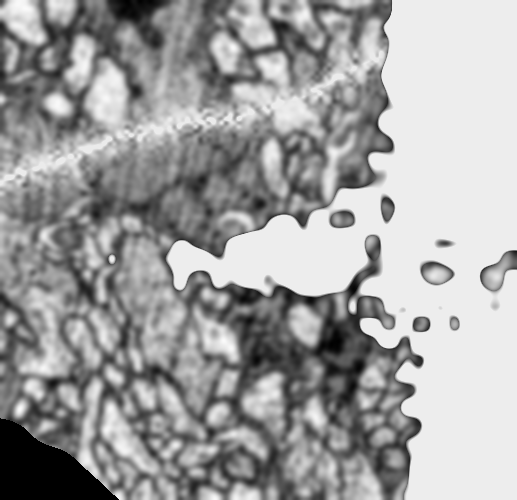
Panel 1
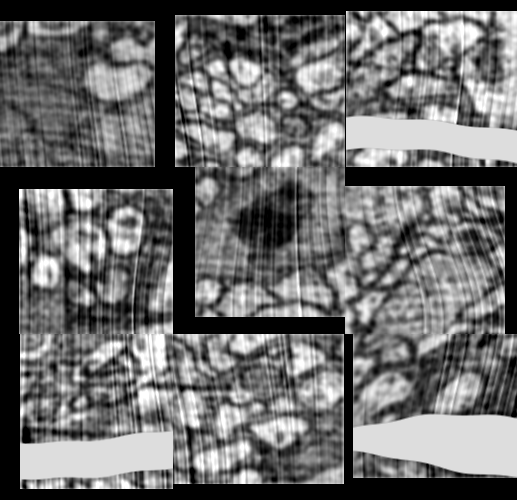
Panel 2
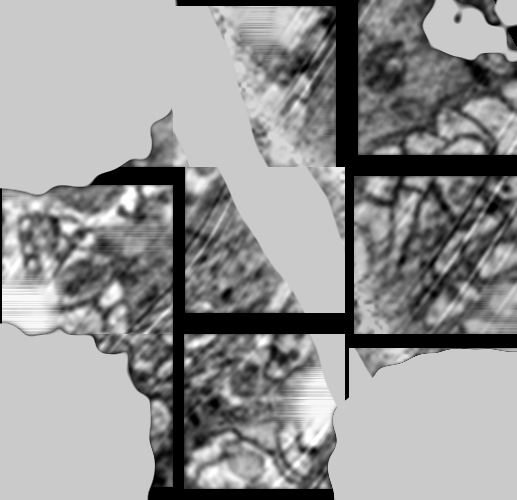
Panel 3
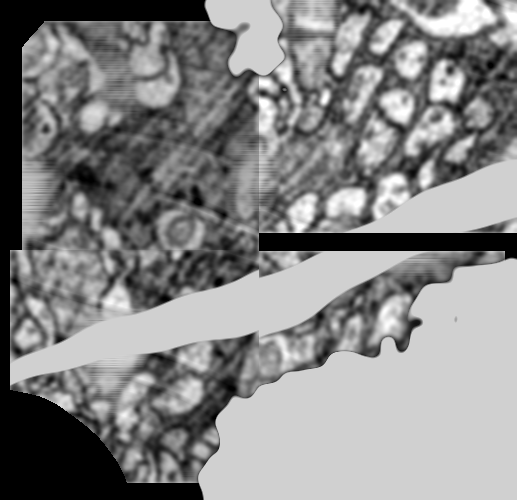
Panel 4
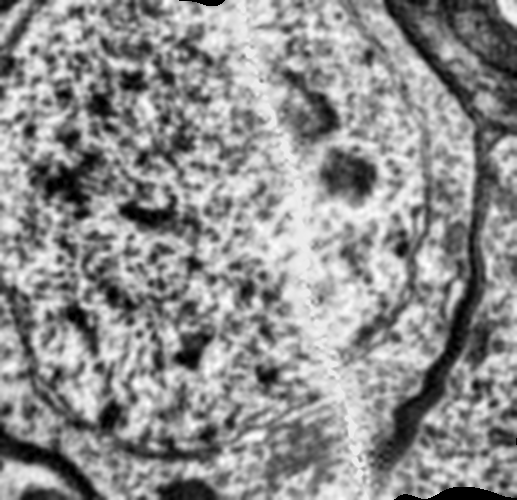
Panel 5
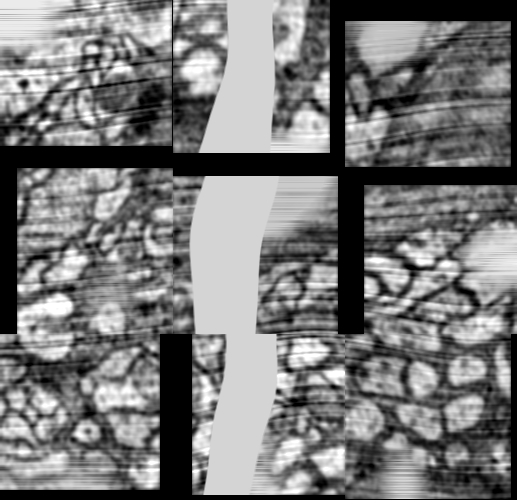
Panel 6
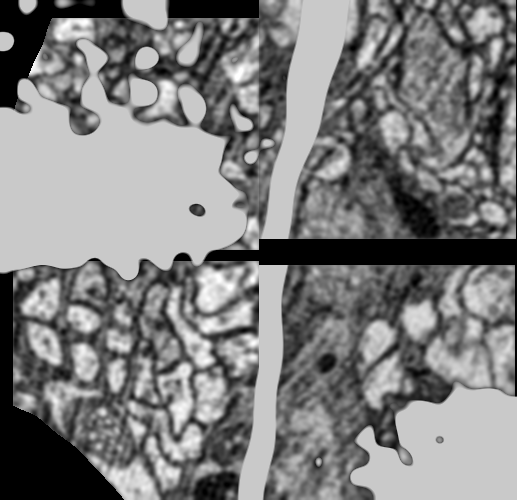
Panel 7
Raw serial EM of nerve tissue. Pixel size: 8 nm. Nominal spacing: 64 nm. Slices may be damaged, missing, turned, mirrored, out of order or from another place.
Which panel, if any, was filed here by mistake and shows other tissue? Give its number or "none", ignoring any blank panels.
5

